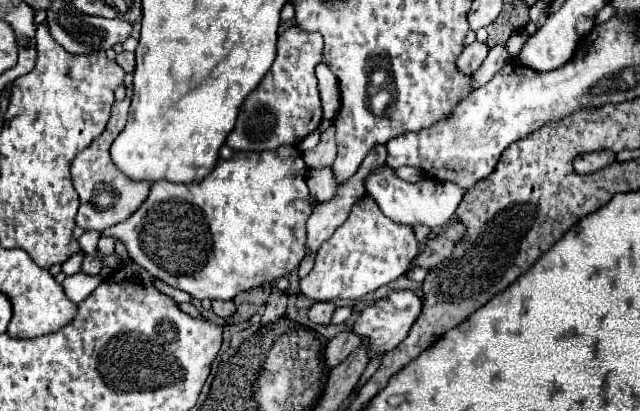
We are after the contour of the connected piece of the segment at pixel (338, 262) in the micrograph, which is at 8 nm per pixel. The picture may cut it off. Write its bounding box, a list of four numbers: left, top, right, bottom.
[300,196,418,302]

